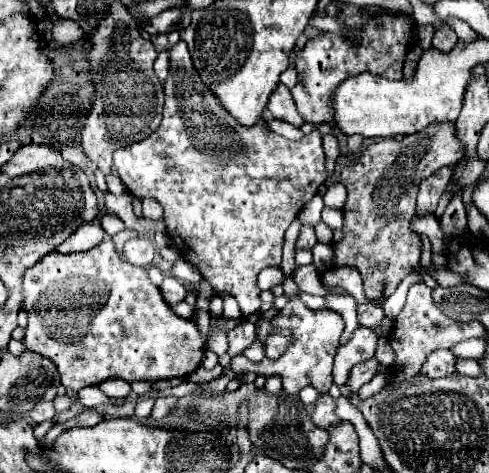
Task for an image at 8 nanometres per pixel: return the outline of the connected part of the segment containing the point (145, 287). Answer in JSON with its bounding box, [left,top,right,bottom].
[22,237,206,391]

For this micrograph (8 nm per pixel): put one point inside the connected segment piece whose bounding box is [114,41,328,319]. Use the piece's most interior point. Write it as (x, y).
(232, 192)

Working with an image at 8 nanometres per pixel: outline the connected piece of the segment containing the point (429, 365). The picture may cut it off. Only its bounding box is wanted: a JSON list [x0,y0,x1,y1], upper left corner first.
[422,349,458,379]

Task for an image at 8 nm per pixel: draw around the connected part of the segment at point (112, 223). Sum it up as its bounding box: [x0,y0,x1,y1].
[102,213,126,235]

